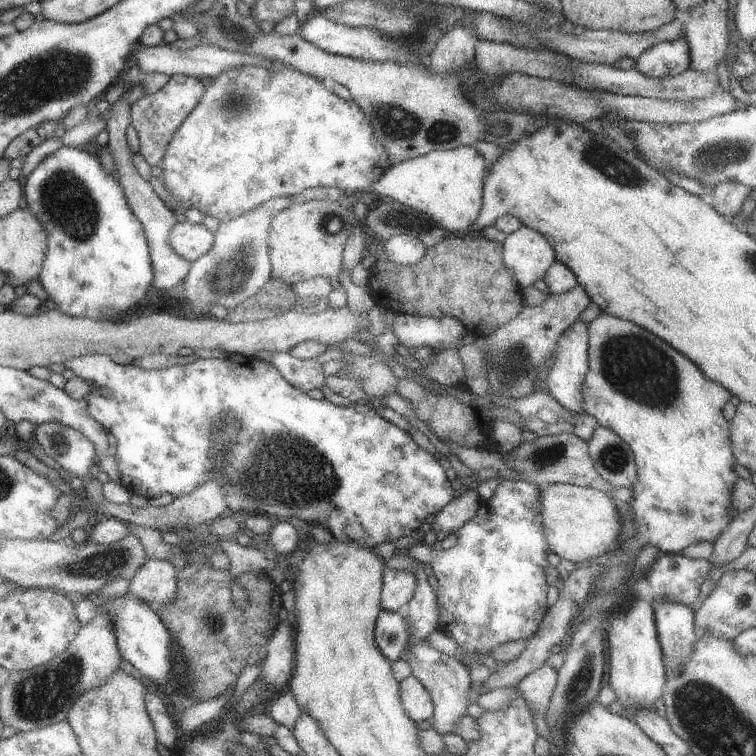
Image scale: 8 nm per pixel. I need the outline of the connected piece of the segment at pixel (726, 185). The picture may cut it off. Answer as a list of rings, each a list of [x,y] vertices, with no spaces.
[[[724,182],[717,184],[711,189],[711,206],[719,214],[730,220],[733,214],[739,213],[741,204],[745,202],[750,190],[749,187],[739,183]]]

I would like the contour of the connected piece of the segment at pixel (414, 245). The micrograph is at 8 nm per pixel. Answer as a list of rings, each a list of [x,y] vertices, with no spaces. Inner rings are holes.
[[[403,233],[383,241],[382,254],[398,265],[412,265],[426,255],[427,247],[415,237]]]

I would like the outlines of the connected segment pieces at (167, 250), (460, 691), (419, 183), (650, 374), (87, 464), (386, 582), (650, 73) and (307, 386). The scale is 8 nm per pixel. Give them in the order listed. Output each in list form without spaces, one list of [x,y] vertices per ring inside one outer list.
[[[117,100],[112,104],[111,112],[105,114],[106,126],[104,129],[107,130],[108,133],[108,152],[112,158],[114,175],[116,176],[117,182],[121,185],[121,190],[125,195],[127,204],[131,212],[136,216],[139,224],[141,224],[145,235],[152,274],[150,286],[155,290],[165,290],[171,288],[186,276],[190,262],[184,258],[179,258],[167,244],[168,232],[176,223],[175,214],[173,214],[169,208],[165,207],[164,202],[161,201],[153,191],[149,181],[144,180],[139,173],[137,173],[135,167],[133,167],[133,163],[131,163],[132,152],[125,142],[124,133],[125,128],[127,128],[129,124],[129,111],[129,104],[118,102]]]
[[[410,635],[404,650],[410,650],[410,655],[405,660],[410,666],[410,674],[427,689],[432,698],[433,710],[430,718],[432,729],[439,735],[453,733],[456,721],[466,715],[465,708],[470,703],[467,696],[470,686],[468,668],[455,658],[430,648],[423,640],[412,642]]]
[[[471,146],[437,149],[391,165],[373,184],[371,195],[391,199],[409,209],[423,213],[444,231],[466,233],[475,222],[482,205],[482,186],[486,166],[481,153]]]
[[[601,312],[586,324],[586,333],[588,363],[580,392],[582,412],[592,416],[596,426],[607,427],[620,436],[630,446],[636,466],[636,477],[630,486],[633,495],[628,502],[634,526],[632,535],[608,555],[599,555],[593,562],[629,567],[643,546],[655,546],[659,554],[673,554],[700,541],[713,544],[732,519],[728,513],[730,497],[738,479],[733,470],[728,422],[721,415],[723,404],[731,398],[730,392],[705,378],[690,360],[685,360],[671,346],[633,322]]]
[[[45,421],[35,425],[34,436],[45,454],[83,484],[93,476],[95,447],[78,430],[57,421]]]
[[[384,567],[380,588],[380,610],[397,611],[406,606],[417,588],[417,580],[413,573],[401,569]]]
[[[681,39],[663,41],[645,49],[632,66],[648,77],[668,77],[683,72],[689,66],[687,43]]]
[[[268,352],[263,355],[265,361],[271,363],[281,376],[297,390],[303,391],[320,388],[324,384],[323,364],[312,359],[296,359],[289,352]]]

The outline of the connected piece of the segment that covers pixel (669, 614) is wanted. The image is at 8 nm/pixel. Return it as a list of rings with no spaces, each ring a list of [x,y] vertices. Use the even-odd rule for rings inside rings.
[[[671,601],[651,602],[654,627],[665,667],[686,661],[696,641],[691,607]]]

